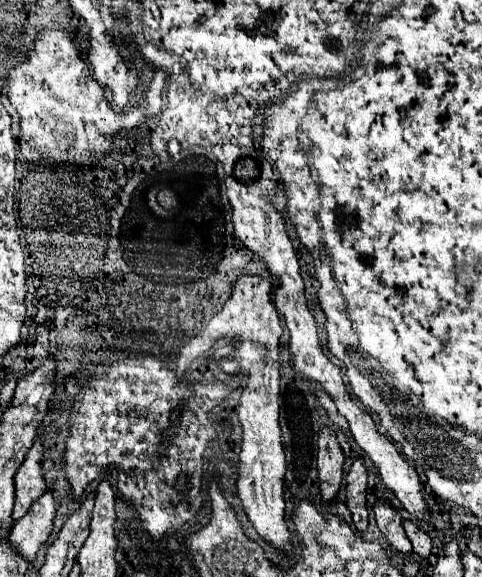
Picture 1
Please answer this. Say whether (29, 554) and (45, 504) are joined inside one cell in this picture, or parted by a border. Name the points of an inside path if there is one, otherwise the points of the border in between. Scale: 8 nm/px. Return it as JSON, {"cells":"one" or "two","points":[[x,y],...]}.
{"cells":"one","points":[[36,529]]}

